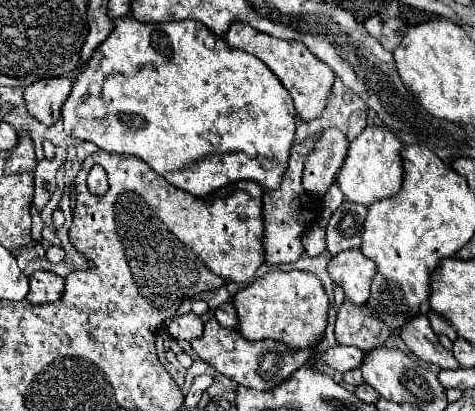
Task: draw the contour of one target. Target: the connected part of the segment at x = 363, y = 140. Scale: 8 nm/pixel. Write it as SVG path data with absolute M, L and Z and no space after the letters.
M366 127L348 147L344 165L336 175L336 183L348 201L370 207L376 201L394 197L402 187L402 141L388 127Z

